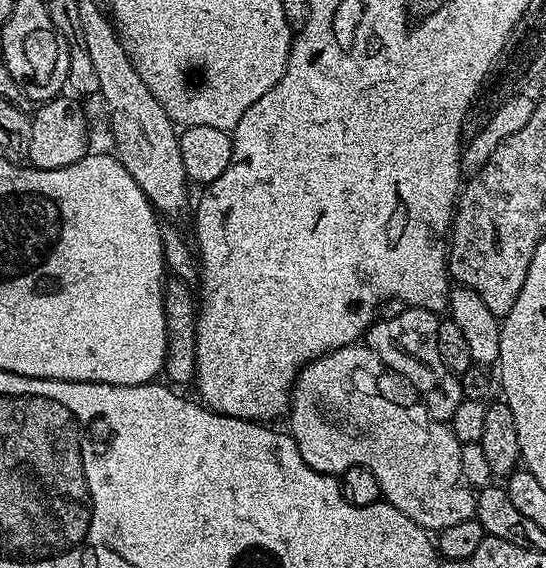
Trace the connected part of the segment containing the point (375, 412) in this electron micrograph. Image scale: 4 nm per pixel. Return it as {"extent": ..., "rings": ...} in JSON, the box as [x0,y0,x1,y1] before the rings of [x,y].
{"extent":[289,344,476,532],"rings":[[[352,344],[342,346],[336,350],[330,350],[328,354],[322,354],[320,358],[315,358],[311,362],[308,362],[295,375],[295,385],[291,392],[291,404],[289,407],[289,419],[291,418],[289,433],[294,438],[301,456],[305,460],[305,464],[309,464],[319,474],[328,476],[342,476],[346,470],[354,466],[369,468],[369,472],[373,472],[373,476],[377,476],[380,495],[390,502],[391,505],[396,506],[402,514],[409,516],[409,520],[413,520],[428,532],[438,532],[451,527],[452,524],[461,524],[461,520],[469,520],[475,517],[476,491],[463,481],[463,473],[461,472],[461,452],[463,451],[463,446],[461,442],[455,439],[454,432],[450,430],[452,427],[436,421],[432,421],[430,423],[431,427],[427,427],[425,423],[418,422],[401,403],[394,402],[393,399],[386,398],[383,394],[378,394],[375,391],[375,374],[373,371],[367,370],[367,366],[376,365],[376,362],[375,353],[369,347],[365,344]]]}

